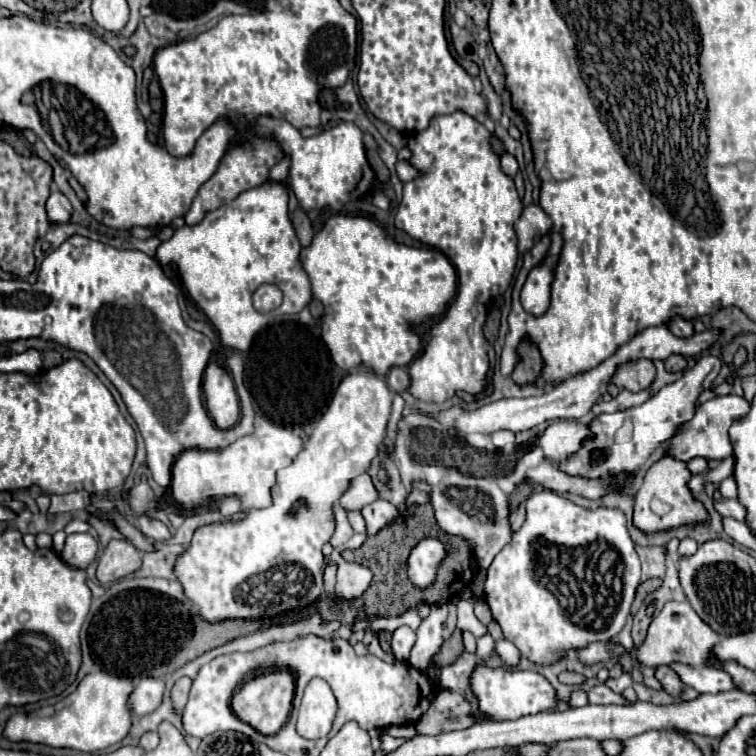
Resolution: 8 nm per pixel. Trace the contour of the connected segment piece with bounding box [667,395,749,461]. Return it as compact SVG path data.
M723 395L713 397L707 403L697 407L695 417L681 427L681 431L669 441L667 453L673 457L679 457L681 461L691 461L693 457L705 457L705 459L727 459L733 455L733 445L729 441L729 427L735 419L741 419L749 413L749 403L743 397L737 395Z

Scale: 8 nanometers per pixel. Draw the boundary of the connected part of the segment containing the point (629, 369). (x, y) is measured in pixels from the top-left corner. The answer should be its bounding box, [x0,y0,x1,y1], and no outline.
[613,359,655,393]

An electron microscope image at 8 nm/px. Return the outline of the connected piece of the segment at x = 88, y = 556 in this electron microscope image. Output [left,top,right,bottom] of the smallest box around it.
[61,533,99,569]

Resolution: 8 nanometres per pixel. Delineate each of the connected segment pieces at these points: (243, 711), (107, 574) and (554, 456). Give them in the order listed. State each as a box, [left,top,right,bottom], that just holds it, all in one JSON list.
[[231,669,295,735],[97,539,141,585],[537,421,591,463]]

